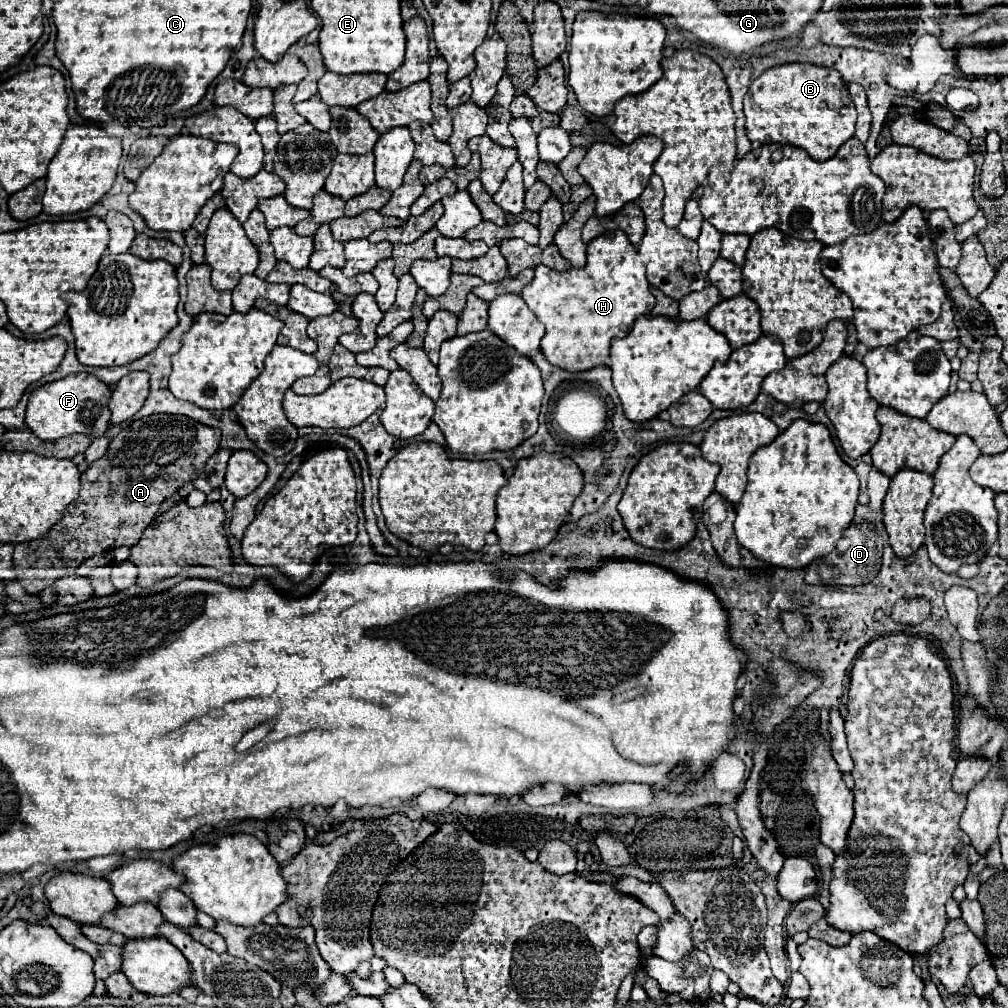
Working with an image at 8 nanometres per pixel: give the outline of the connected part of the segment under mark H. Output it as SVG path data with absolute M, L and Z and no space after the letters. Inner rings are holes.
M605 232L589 242L587 266L569 268L565 272L547 266L535 268L535 278L521 290L521 298L545 326L541 352L563 370L581 372L603 366L609 358L613 338L625 336L633 322L655 306L635 246L623 232Z

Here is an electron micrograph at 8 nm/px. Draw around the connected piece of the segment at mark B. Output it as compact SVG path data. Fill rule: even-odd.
M781 64L765 70L747 90L743 98L743 112L745 112L745 128L747 138L759 144L791 144L809 152L809 156L817 162L825 162L833 158L843 142L847 142L855 132L855 118L857 112L849 102L847 84L837 76L833 68L821 68L813 64Z

